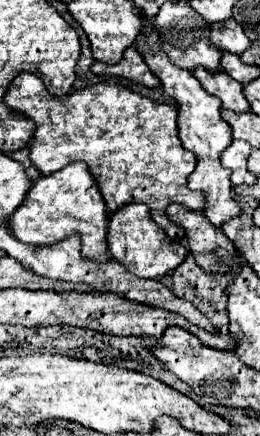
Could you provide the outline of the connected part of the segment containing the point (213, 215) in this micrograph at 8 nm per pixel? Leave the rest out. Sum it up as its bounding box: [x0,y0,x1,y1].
[135,16,241,226]

